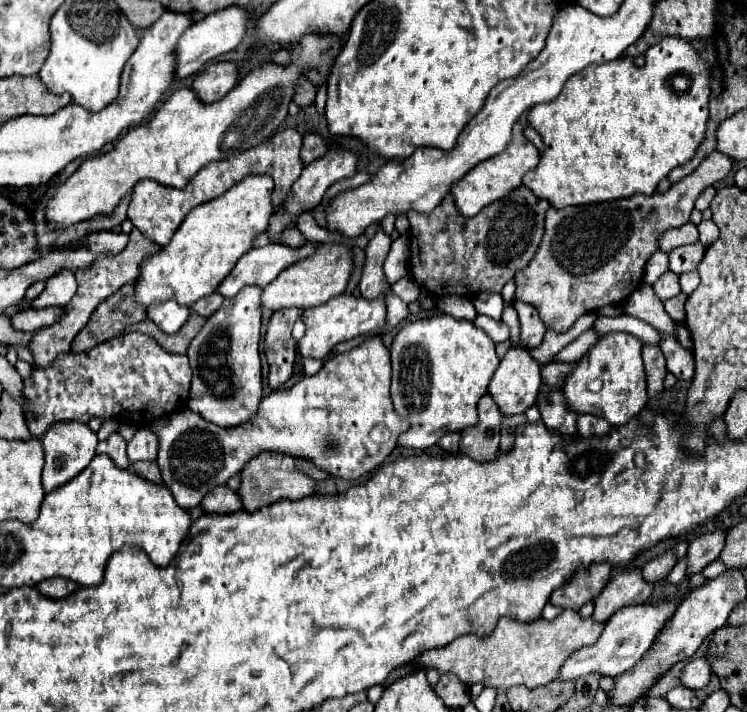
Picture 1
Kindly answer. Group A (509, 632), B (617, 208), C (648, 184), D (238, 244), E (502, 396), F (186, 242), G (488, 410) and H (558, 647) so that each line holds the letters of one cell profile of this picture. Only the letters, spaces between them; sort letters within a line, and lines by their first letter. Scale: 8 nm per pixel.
A H
B
C
D F
E
G

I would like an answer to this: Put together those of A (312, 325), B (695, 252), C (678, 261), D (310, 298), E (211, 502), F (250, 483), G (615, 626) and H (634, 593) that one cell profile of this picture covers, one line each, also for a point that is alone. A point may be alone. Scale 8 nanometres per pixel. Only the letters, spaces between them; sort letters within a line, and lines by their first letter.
A
B C
D
E
F
G
H

